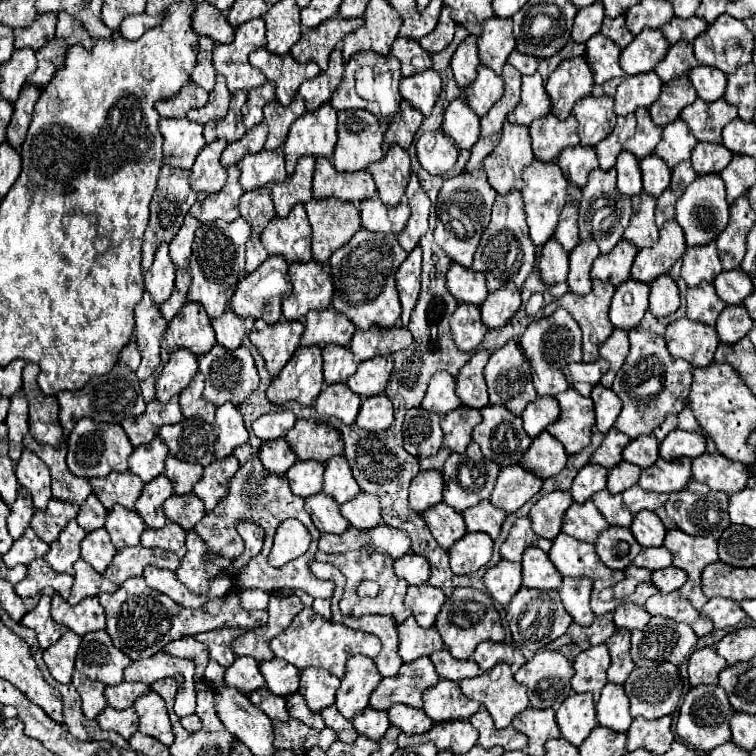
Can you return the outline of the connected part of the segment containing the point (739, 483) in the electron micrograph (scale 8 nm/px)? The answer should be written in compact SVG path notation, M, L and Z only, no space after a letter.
M705 451L693 461L693 477L715 491L733 495L747 485L747 479L751 477L751 473L749 473L749 467L743 463L729 461L729 459L723 459L719 453Z

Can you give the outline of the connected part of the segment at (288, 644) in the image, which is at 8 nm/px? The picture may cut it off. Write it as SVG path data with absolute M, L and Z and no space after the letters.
M305 607L301 613L297 613L297 617L291 621L291 625L271 641L271 651L275 657L289 661L291 665L295 665L301 671L307 667L321 667L321 669L327 669L333 675L341 677L345 671L347 657L365 655L365 657L373 659L375 655L379 655L381 643L375 635L349 629L335 621L327 621L319 613L315 613L313 607Z

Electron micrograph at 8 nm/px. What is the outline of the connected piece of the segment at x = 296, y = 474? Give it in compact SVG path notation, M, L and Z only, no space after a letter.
M297 461L287 473L285 477L291 483L291 491L299 497L309 497L321 491L323 485L323 463L317 461Z

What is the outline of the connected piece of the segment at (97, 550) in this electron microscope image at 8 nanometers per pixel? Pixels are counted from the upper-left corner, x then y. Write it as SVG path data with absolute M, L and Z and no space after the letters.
M105 527L95 529L91 533L87 533L87 537L81 543L81 557L97 571L103 573L107 569L107 565L113 561L117 549L113 547L109 533Z

